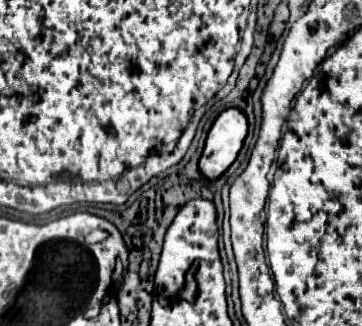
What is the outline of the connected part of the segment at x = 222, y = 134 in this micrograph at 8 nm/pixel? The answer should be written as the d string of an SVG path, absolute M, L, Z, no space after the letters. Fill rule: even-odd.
M239 109L223 111L209 129L205 149L199 161L199 173L213 181L221 177L235 161L247 135L247 119Z

